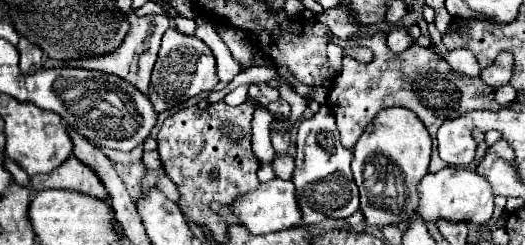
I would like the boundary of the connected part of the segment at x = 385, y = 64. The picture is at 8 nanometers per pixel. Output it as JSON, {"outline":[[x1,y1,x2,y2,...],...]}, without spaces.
{"outline":[[385,33,361,35,349,41,341,41,333,37,331,41,337,43,339,47,347,47,347,43,371,47,375,53,375,59,367,65,345,55,339,75,335,75,335,79,329,85,327,105,331,107,337,119,341,143,347,149,355,147,367,123,379,113,379,109,385,109,385,107,405,107,417,113,417,117,429,129,433,141,435,141,435,133,441,127,441,123,461,117,463,113,469,113,469,111,477,111,477,109,497,111,501,107,495,101,495,89,485,85,481,77,469,77,469,75,453,71,443,57,439,57,431,49,419,47,417,43,413,43,403,53,393,53,385,43,387,41]]}

